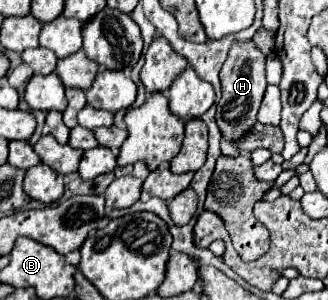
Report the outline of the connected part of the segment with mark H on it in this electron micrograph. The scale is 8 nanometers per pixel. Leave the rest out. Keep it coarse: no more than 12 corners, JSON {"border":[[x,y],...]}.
{"border":[[232,45],[220,71],[216,125],[236,143],[256,123],[266,57]]}

